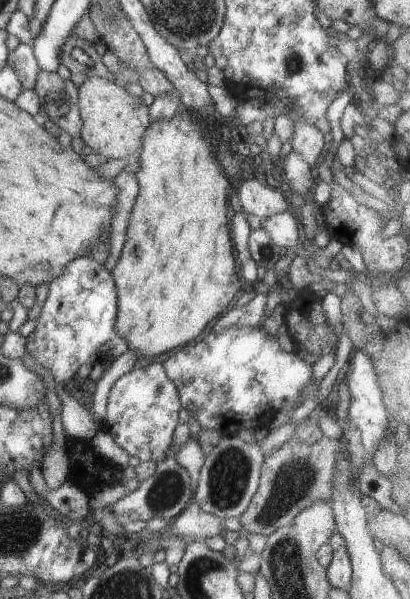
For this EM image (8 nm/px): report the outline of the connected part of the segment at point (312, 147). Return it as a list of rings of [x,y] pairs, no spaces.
[[[301,121],[294,122],[291,145],[291,151],[300,155],[311,166],[318,163],[325,145],[331,145],[331,143],[330,137],[320,132],[315,125]]]

